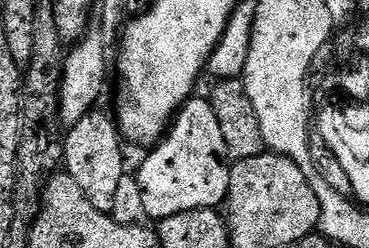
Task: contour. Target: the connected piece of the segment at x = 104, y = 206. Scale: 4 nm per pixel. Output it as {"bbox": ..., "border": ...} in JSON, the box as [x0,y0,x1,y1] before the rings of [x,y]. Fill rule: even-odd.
{"bbox":[62,109,126,212],"border":[[[93,109],[82,117],[73,127],[67,128],[62,139],[64,148],[63,170],[82,188],[86,198],[94,209],[111,212],[114,209],[114,197],[122,177],[126,174],[124,167],[124,147],[119,126],[111,114],[101,109]]]}

